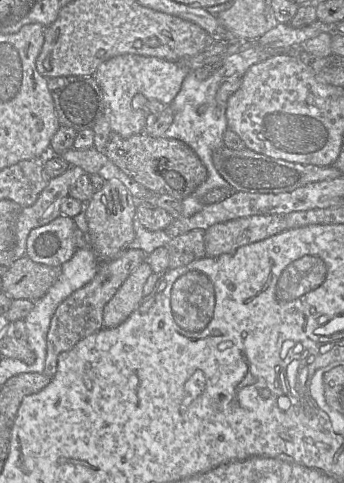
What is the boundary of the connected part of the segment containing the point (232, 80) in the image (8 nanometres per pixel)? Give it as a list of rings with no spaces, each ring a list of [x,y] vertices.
[[[248,44],[241,51],[224,58],[205,80],[197,79],[194,69],[191,69],[184,79],[180,91],[169,105],[173,110],[174,118],[165,137],[178,139],[191,147],[206,167],[208,177],[191,196],[182,200],[181,212],[172,213],[174,217],[180,215],[190,217],[196,214],[206,206],[201,198],[207,192],[214,188],[230,188],[229,183],[221,177],[212,161],[213,152],[224,146],[223,136],[228,129],[226,117],[228,99],[239,89],[245,73],[251,66],[279,54],[281,51],[272,51],[272,49]]]

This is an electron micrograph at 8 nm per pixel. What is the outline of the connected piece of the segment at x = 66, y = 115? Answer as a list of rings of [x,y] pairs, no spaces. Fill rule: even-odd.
[[[94,76],[46,78],[61,126],[80,132],[93,129],[104,115],[103,95]]]

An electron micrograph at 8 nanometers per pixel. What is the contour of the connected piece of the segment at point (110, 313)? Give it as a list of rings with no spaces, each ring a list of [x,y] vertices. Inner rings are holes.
[[[145,260],[129,275],[104,307],[105,328],[119,326],[138,308],[144,298],[144,285],[152,273],[150,265]]]

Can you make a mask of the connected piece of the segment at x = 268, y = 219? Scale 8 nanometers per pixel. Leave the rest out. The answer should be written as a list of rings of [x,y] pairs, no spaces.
[[[253,215],[214,224],[204,231],[205,256],[218,257],[234,253],[242,246],[264,240],[284,230],[284,215]]]

